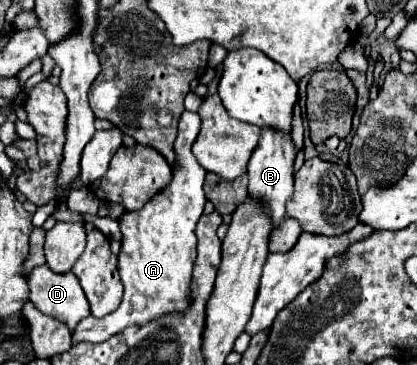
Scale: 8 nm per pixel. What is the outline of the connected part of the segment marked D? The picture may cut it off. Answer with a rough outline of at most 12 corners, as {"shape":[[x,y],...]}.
{"shape":[[36,266],[28,276],[32,304],[70,332],[90,316],[72,272]]}

